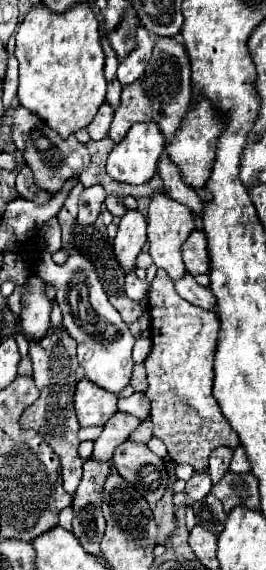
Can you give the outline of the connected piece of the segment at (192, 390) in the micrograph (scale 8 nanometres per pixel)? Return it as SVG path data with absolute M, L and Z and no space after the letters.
M158 270L156 278L150 284L148 310L152 316L152 350L144 360L148 390L146 396L150 400L150 418L154 424L154 438L162 440L168 448L168 454L174 462L190 464L194 470L204 470L208 466L208 456L218 446L238 446L238 434L230 428L228 420L218 408L218 402L212 396L212 360L216 350L216 332L220 322L212 310L198 308L174 290L174 284L168 272Z

